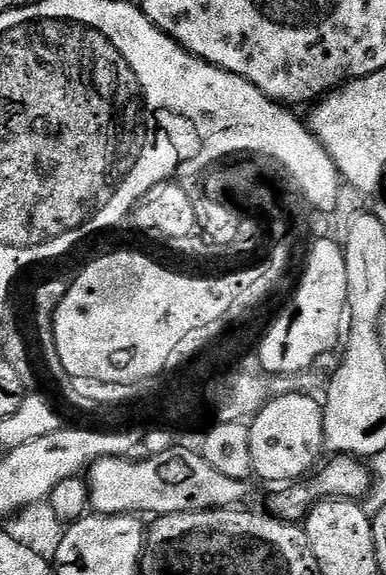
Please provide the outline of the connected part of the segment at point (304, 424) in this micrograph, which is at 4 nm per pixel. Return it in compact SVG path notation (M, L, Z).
M305 392L273 397L265 402L251 419L248 426L250 460L253 475L257 479L260 477L264 482L292 484L303 479L321 461L320 454L325 453L324 408L319 401L315 402L312 396L311 393Z

